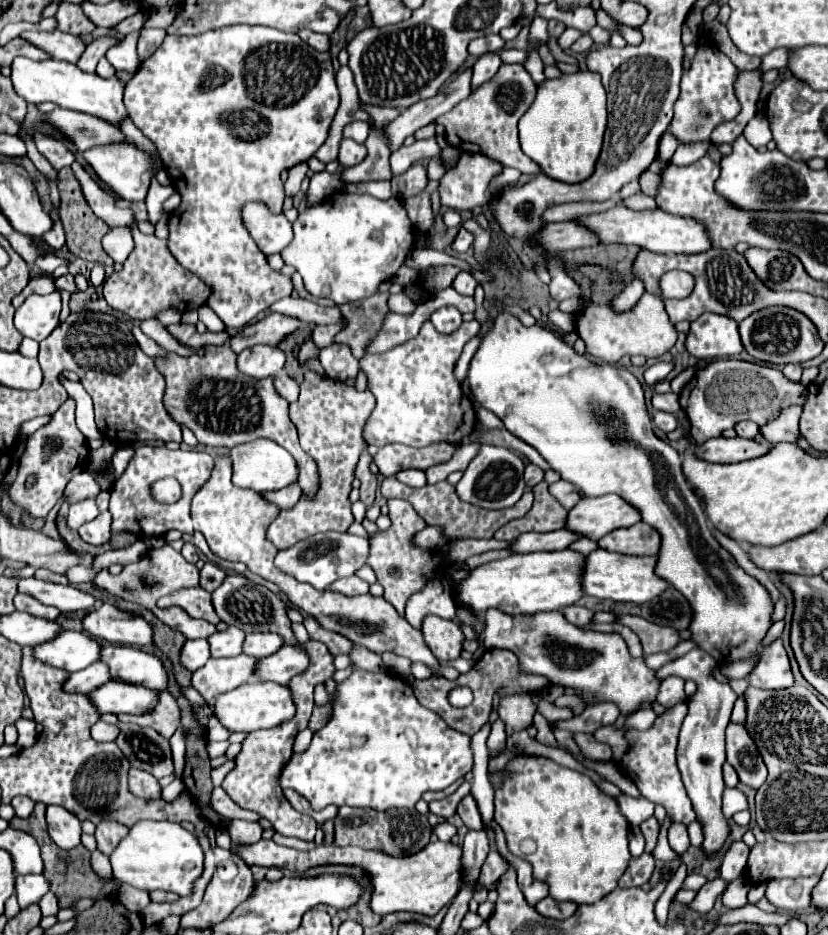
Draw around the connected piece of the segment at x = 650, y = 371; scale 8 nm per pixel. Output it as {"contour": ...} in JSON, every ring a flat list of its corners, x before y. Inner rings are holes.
{"contour":[[671,361,671,363,655,363,655,365,647,367,645,373,643,373,645,383,647,383,647,385,655,385,655,383,663,381,663,379,671,373,671,369,673,369,673,361]]}

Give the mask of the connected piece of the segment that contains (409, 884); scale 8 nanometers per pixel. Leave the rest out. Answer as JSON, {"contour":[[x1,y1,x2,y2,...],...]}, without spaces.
{"contour":[[257,841,249,847,237,847,239,857,251,867,277,867,287,869,291,873,305,873,307,869,321,867,321,865,347,865,347,867,359,867,371,881,373,893,371,893,371,911,377,915,385,915,391,911,413,911,423,915,435,915,443,905,451,903,455,897,455,891,461,887,461,873,459,873,459,857,461,847,451,843,429,843,425,849,411,857,389,857,379,851,367,851,359,847,335,847,335,845,319,845,313,851,297,851,289,847,275,845,273,841]]}

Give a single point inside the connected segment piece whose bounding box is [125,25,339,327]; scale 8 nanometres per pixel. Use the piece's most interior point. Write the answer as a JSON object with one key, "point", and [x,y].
{"point":[187,98]}

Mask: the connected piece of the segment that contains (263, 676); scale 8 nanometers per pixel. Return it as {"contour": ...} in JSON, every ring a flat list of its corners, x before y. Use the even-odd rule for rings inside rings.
{"contour":[[281,647,277,653,259,659,253,675,259,681,275,681,279,685,285,685,295,673,307,667,307,653,303,653,301,647]]}

